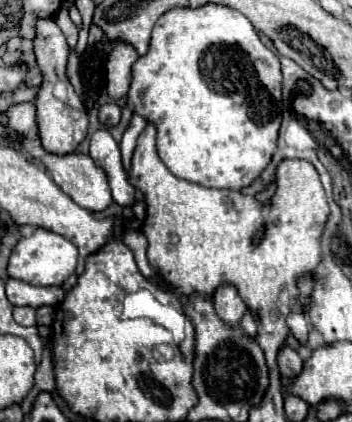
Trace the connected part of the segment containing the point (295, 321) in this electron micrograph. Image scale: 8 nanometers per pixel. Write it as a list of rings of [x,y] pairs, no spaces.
[[[291,311],[289,317],[287,317],[287,327],[291,329],[291,333],[297,337],[297,341],[299,341],[301,345],[307,343],[309,331],[313,329],[309,317],[307,317],[303,311]]]

